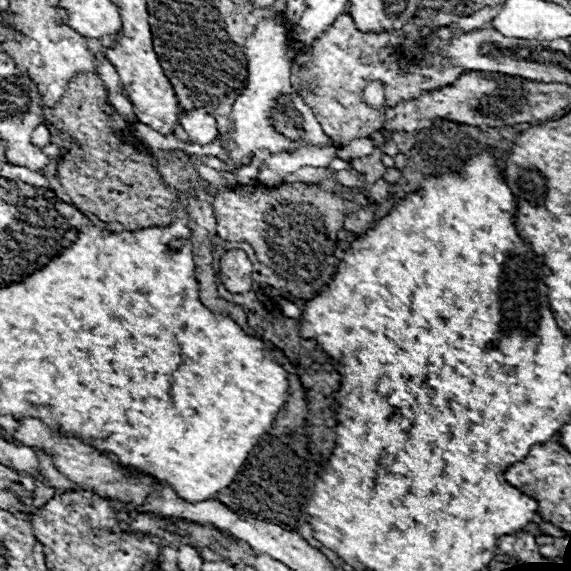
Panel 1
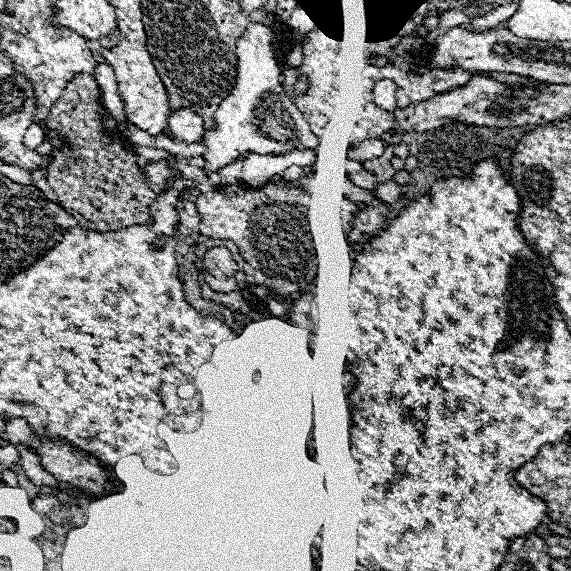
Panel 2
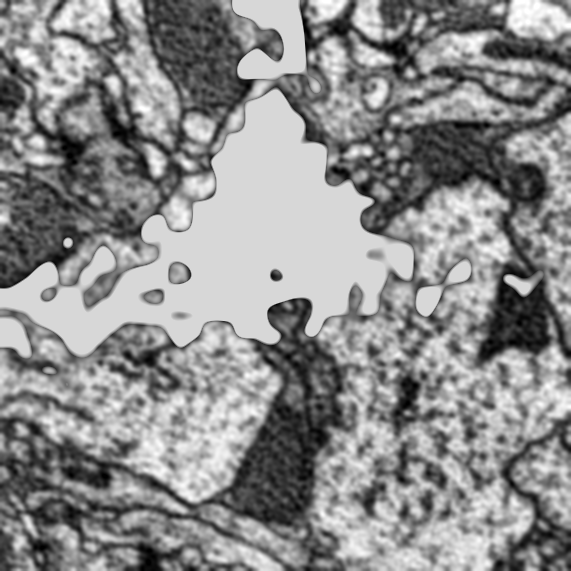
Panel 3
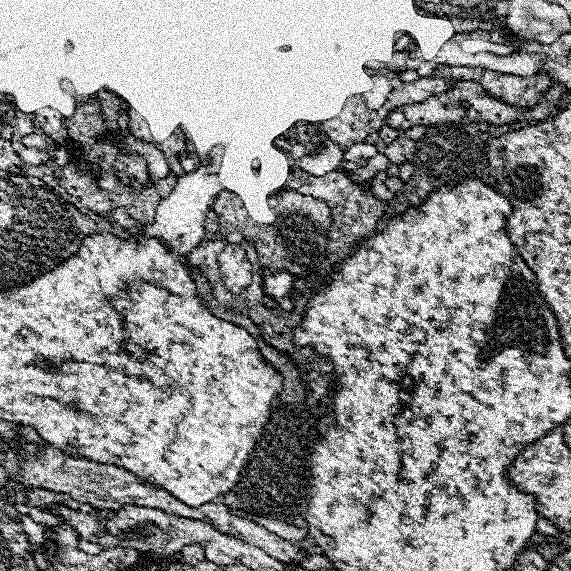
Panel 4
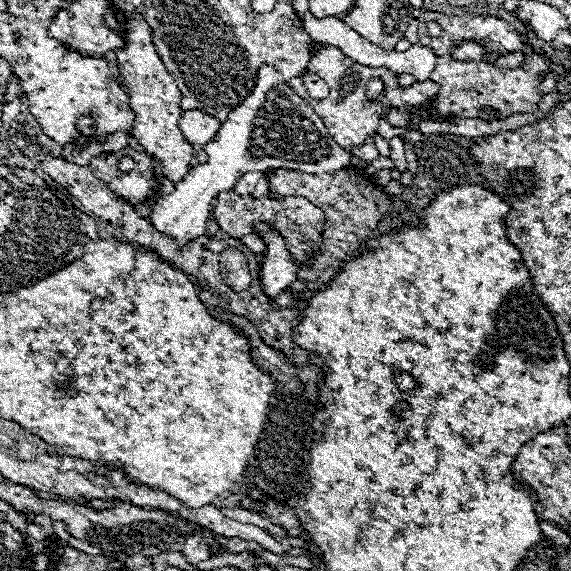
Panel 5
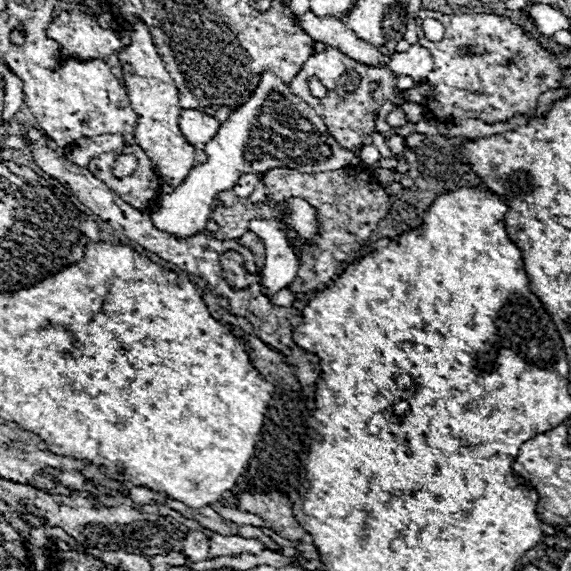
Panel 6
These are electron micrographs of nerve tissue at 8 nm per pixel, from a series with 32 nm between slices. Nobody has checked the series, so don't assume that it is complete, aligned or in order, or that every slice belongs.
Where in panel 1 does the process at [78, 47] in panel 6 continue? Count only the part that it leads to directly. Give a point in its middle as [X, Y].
[92, 15]

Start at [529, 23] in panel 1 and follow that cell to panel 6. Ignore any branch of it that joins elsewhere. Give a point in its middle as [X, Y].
[549, 20]

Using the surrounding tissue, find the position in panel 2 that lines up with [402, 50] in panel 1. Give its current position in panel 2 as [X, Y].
[412, 51]

